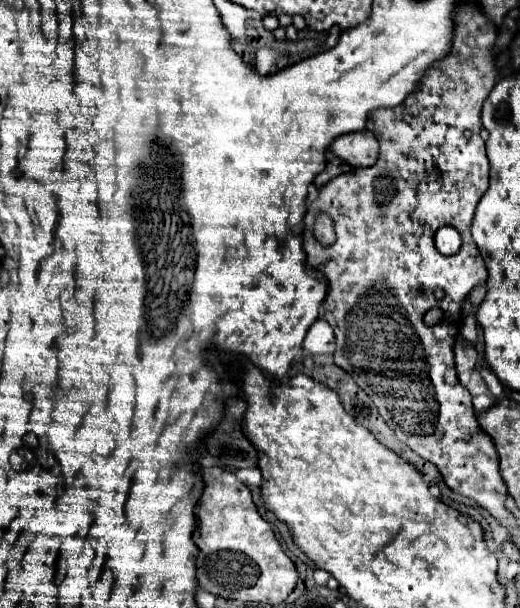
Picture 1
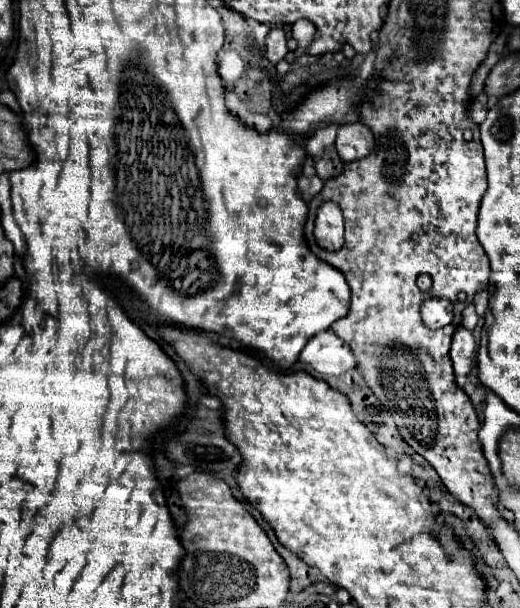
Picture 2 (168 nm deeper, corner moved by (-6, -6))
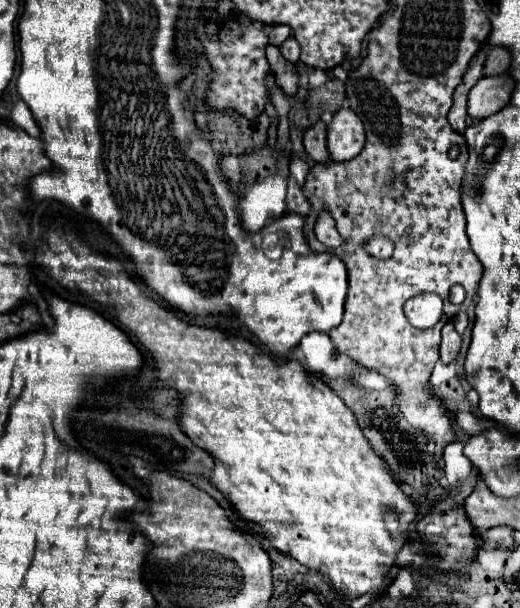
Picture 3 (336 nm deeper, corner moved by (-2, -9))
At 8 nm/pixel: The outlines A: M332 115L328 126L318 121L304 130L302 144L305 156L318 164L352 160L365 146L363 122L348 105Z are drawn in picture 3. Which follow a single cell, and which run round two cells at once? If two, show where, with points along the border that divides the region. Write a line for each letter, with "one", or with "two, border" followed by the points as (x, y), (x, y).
A: two, border (327, 126), (326, 144), (331, 160)

